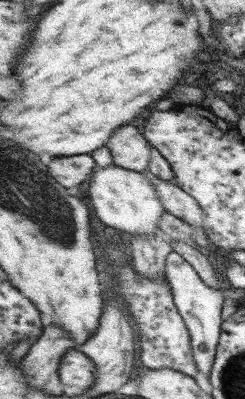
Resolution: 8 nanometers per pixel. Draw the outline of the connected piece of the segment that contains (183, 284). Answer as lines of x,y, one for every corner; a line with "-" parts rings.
171,251
165,261
165,275
172,288
174,303
178,305
179,312
186,320
187,328
193,337
192,352
198,368
203,376
210,374
216,355
220,337
220,328
223,322
221,308
225,300
224,294
219,289
213,289
205,284
190,262
187,262
181,254

